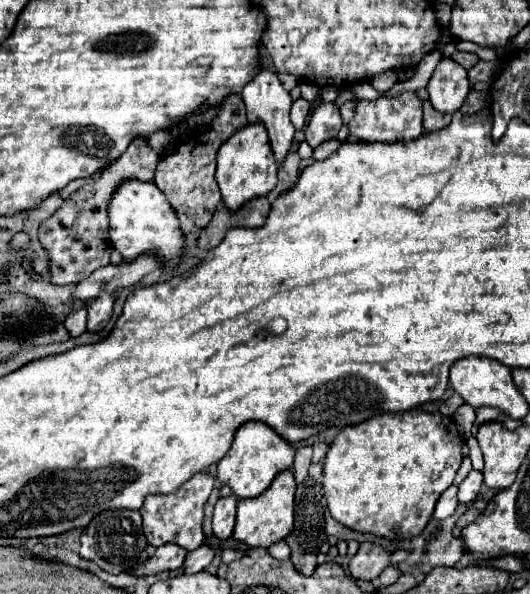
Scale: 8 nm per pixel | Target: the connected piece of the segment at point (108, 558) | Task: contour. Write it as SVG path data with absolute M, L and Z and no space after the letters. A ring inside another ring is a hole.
M117 510L117 512L101 512L101 516L95 516L85 528L81 536L81 550L79 554L91 562L95 562L101 570L109 574L121 574L131 572L131 568L137 566L141 552L147 548L147 540L141 526L141 514L133 510Z

